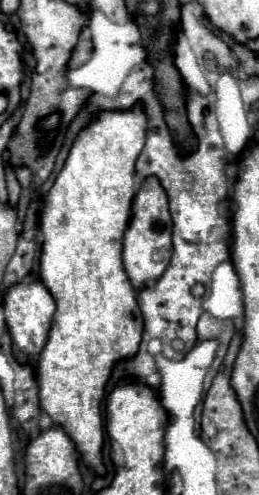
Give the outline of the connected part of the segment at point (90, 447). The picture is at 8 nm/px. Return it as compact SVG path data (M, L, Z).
M138 102L126 110L102 110L92 122L78 132L72 142L64 168L54 180L54 186L42 200L40 212L40 280L56 300L56 314L48 334L48 342L38 356L36 380L40 390L40 408L62 426L76 442L82 460L96 472L104 474L102 466L102 416L100 400L110 378L112 366L120 358L130 358L138 352L142 338L142 314L136 302L136 292L122 266L122 236L130 220L132 198L140 189L135 172L136 158L144 148L148 116Z

